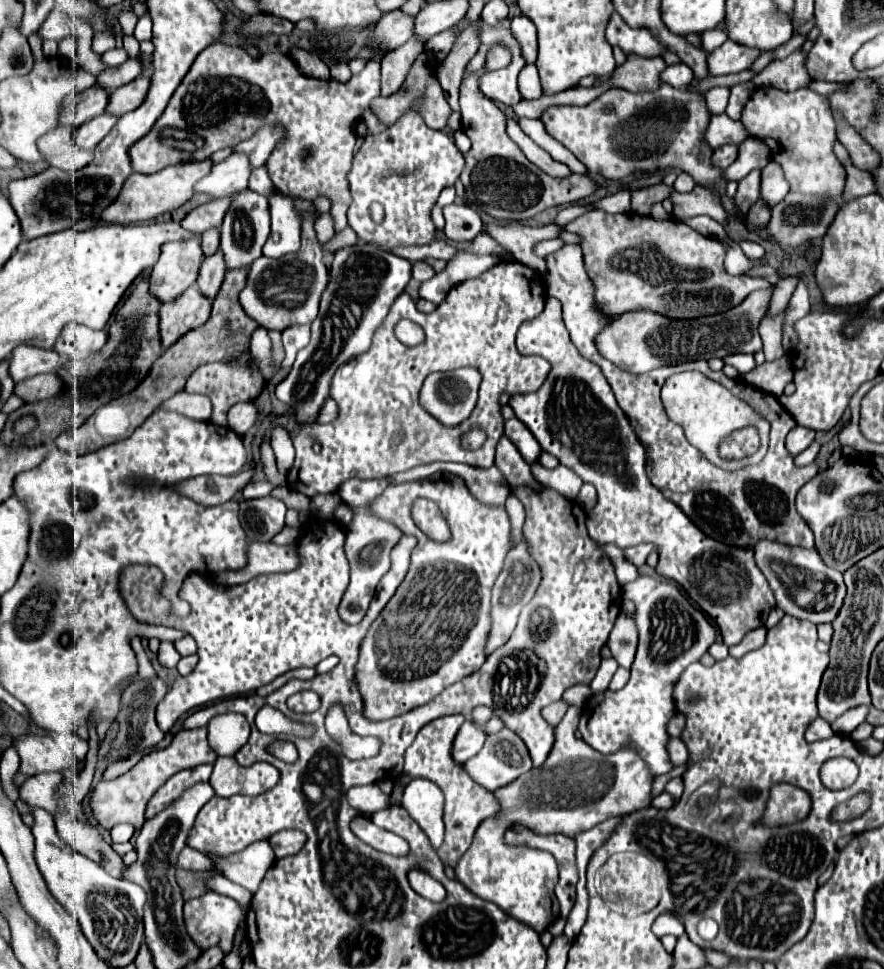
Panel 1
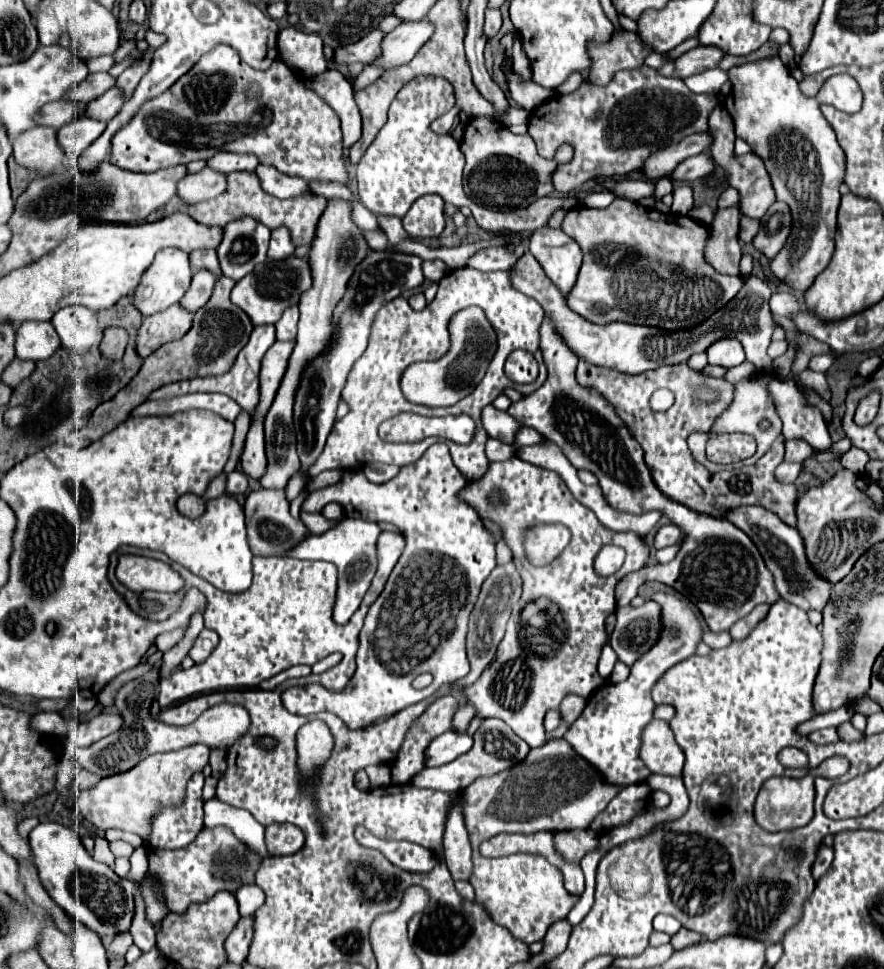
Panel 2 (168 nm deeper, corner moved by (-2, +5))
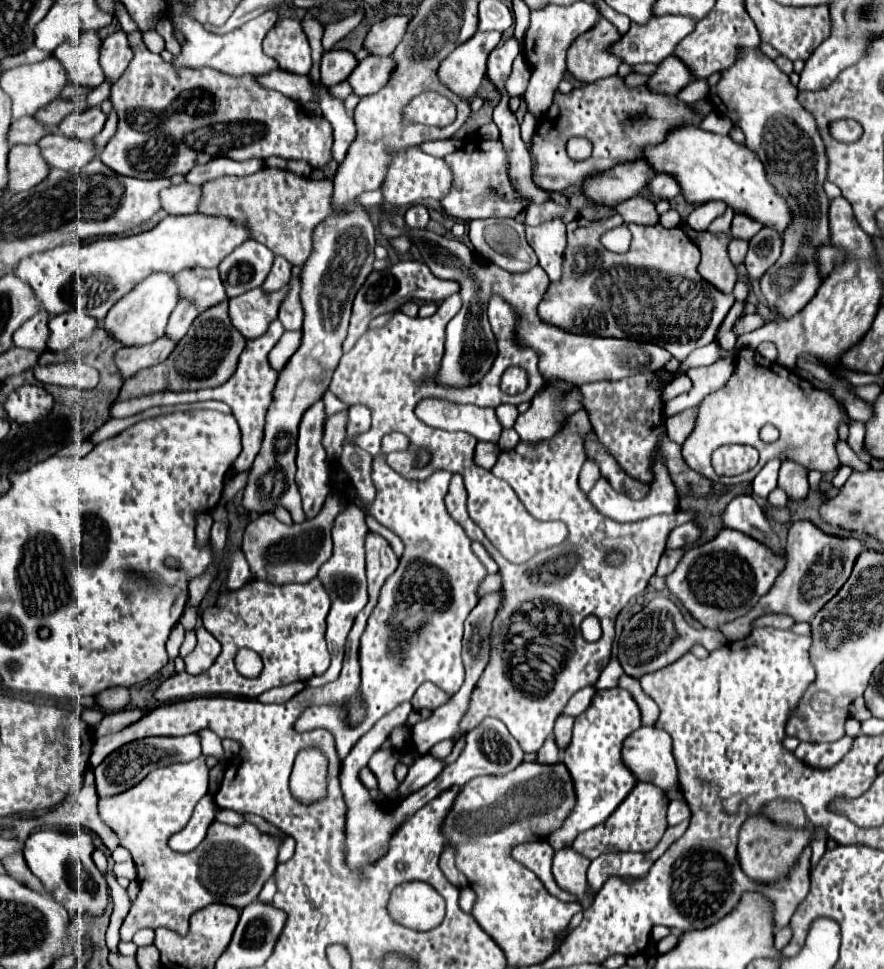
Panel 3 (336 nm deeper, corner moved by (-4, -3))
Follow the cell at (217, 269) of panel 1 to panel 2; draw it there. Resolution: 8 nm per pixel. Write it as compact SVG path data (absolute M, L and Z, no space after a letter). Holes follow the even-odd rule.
M197 271L193 275L193 279L191 279L191 285L189 285L187 293L181 299L183 309L191 309L191 313L195 313L197 309L201 309L207 303L207 299L211 297L211 293L213 293L215 281L217 281L217 277L213 273Z

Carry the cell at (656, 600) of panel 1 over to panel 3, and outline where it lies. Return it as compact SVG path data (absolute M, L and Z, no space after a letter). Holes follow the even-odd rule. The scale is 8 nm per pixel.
M619 687L597 691L589 709L575 719L573 739L563 749L563 763L571 771L571 777L577 787L577 809L573 809L569 821L565 821L565 825L547 839L553 845L553 849L569 845L573 843L577 833L601 825L633 791L633 787L637 785L637 777L623 763L621 749L623 741L639 727L641 727L639 705L629 691Z

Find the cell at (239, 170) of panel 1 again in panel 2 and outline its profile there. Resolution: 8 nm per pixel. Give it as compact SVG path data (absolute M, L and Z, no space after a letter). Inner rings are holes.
M205 167L197 173L191 173L191 175L185 175L183 179L179 179L177 197L189 207L199 201L207 201L207 199L217 197L219 193L223 193L225 187L227 187L225 175Z

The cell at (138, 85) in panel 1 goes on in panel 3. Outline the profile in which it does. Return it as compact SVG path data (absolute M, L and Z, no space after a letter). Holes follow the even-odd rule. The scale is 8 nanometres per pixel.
M91 107L87 111L75 111L67 115L59 123L59 131L65 133L67 137L91 141L103 129L105 121L107 121L107 115L101 111L101 107Z

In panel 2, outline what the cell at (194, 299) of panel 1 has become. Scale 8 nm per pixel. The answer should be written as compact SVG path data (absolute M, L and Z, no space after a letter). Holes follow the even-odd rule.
M179 303L157 315L145 317L143 325L139 327L137 343L135 343L139 357L145 359L161 345L181 339L189 331L191 321L193 321L193 313L185 311Z

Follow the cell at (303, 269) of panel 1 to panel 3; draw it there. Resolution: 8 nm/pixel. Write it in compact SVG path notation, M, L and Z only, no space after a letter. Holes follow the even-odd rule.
M289 283L273 293L265 293L261 287L229 299L229 317L233 325L247 337L261 337L271 321L277 319L279 307L289 293Z

